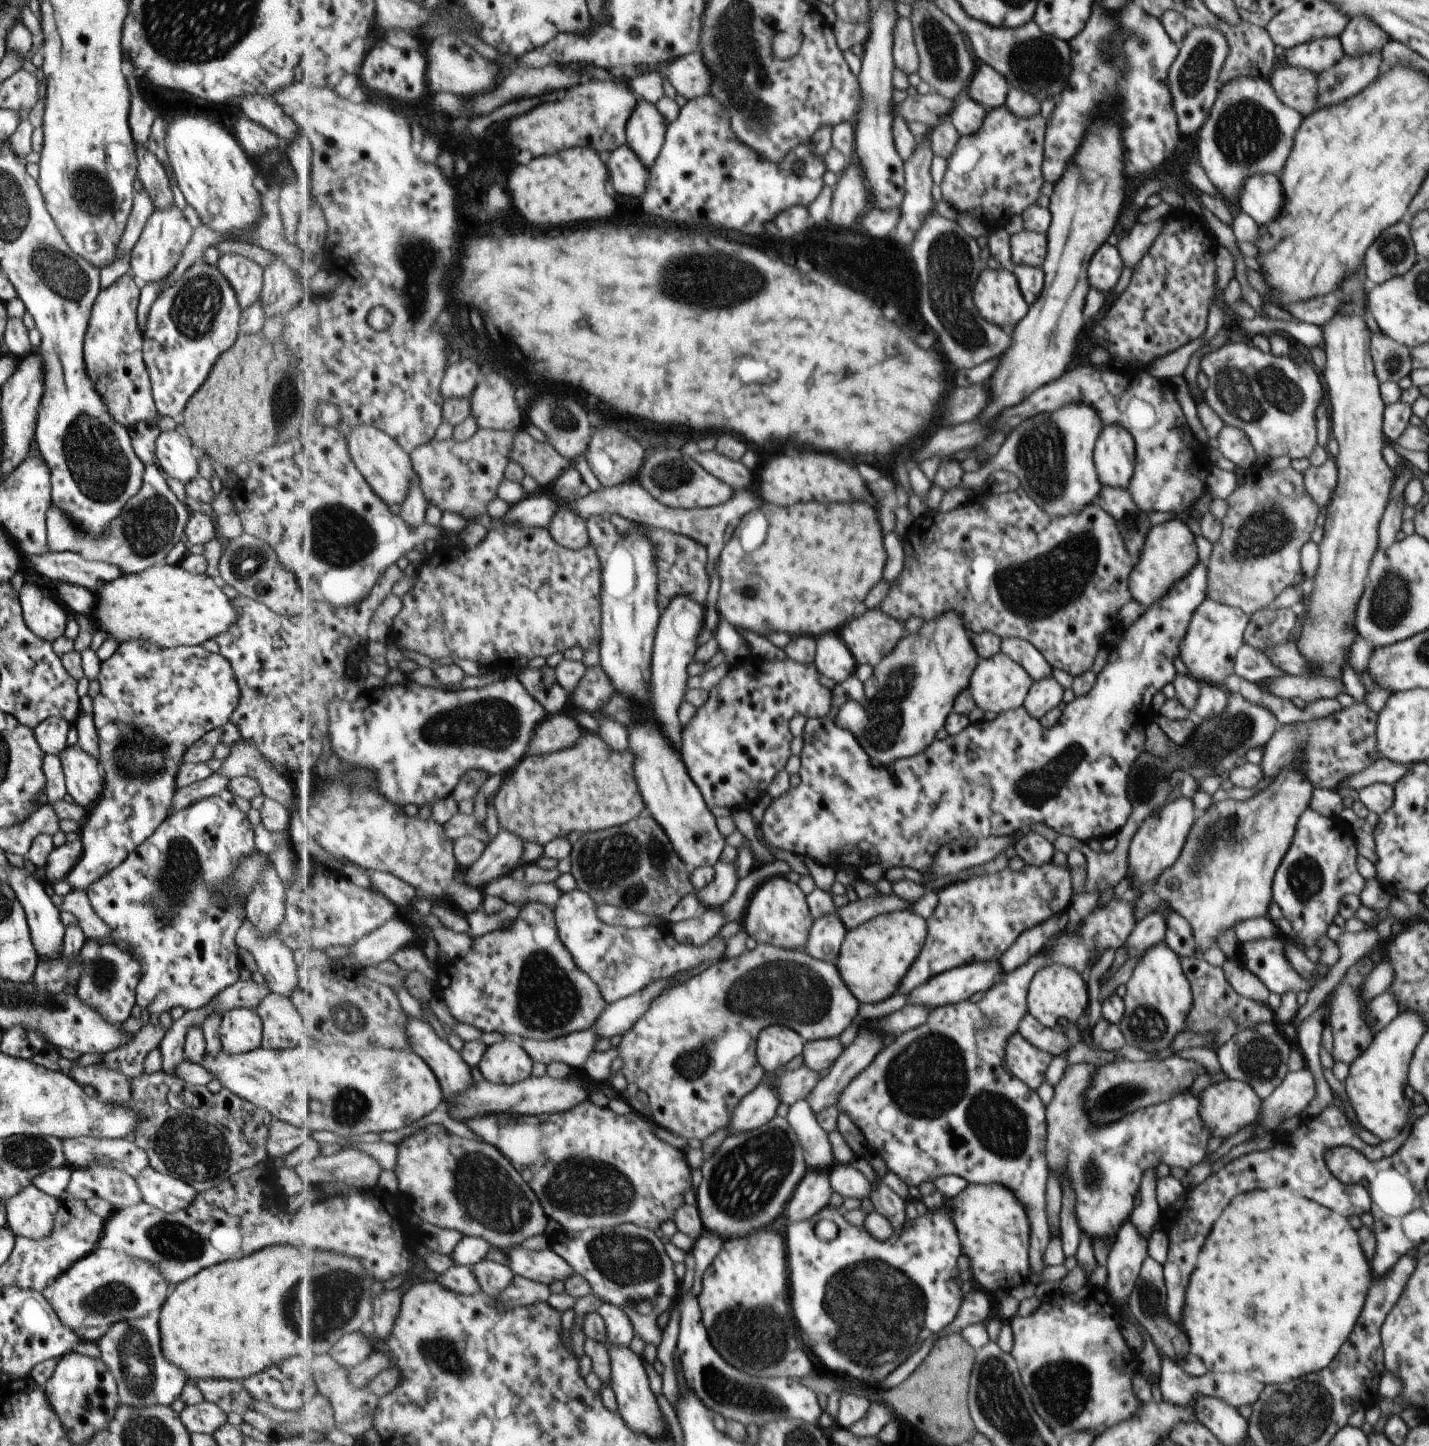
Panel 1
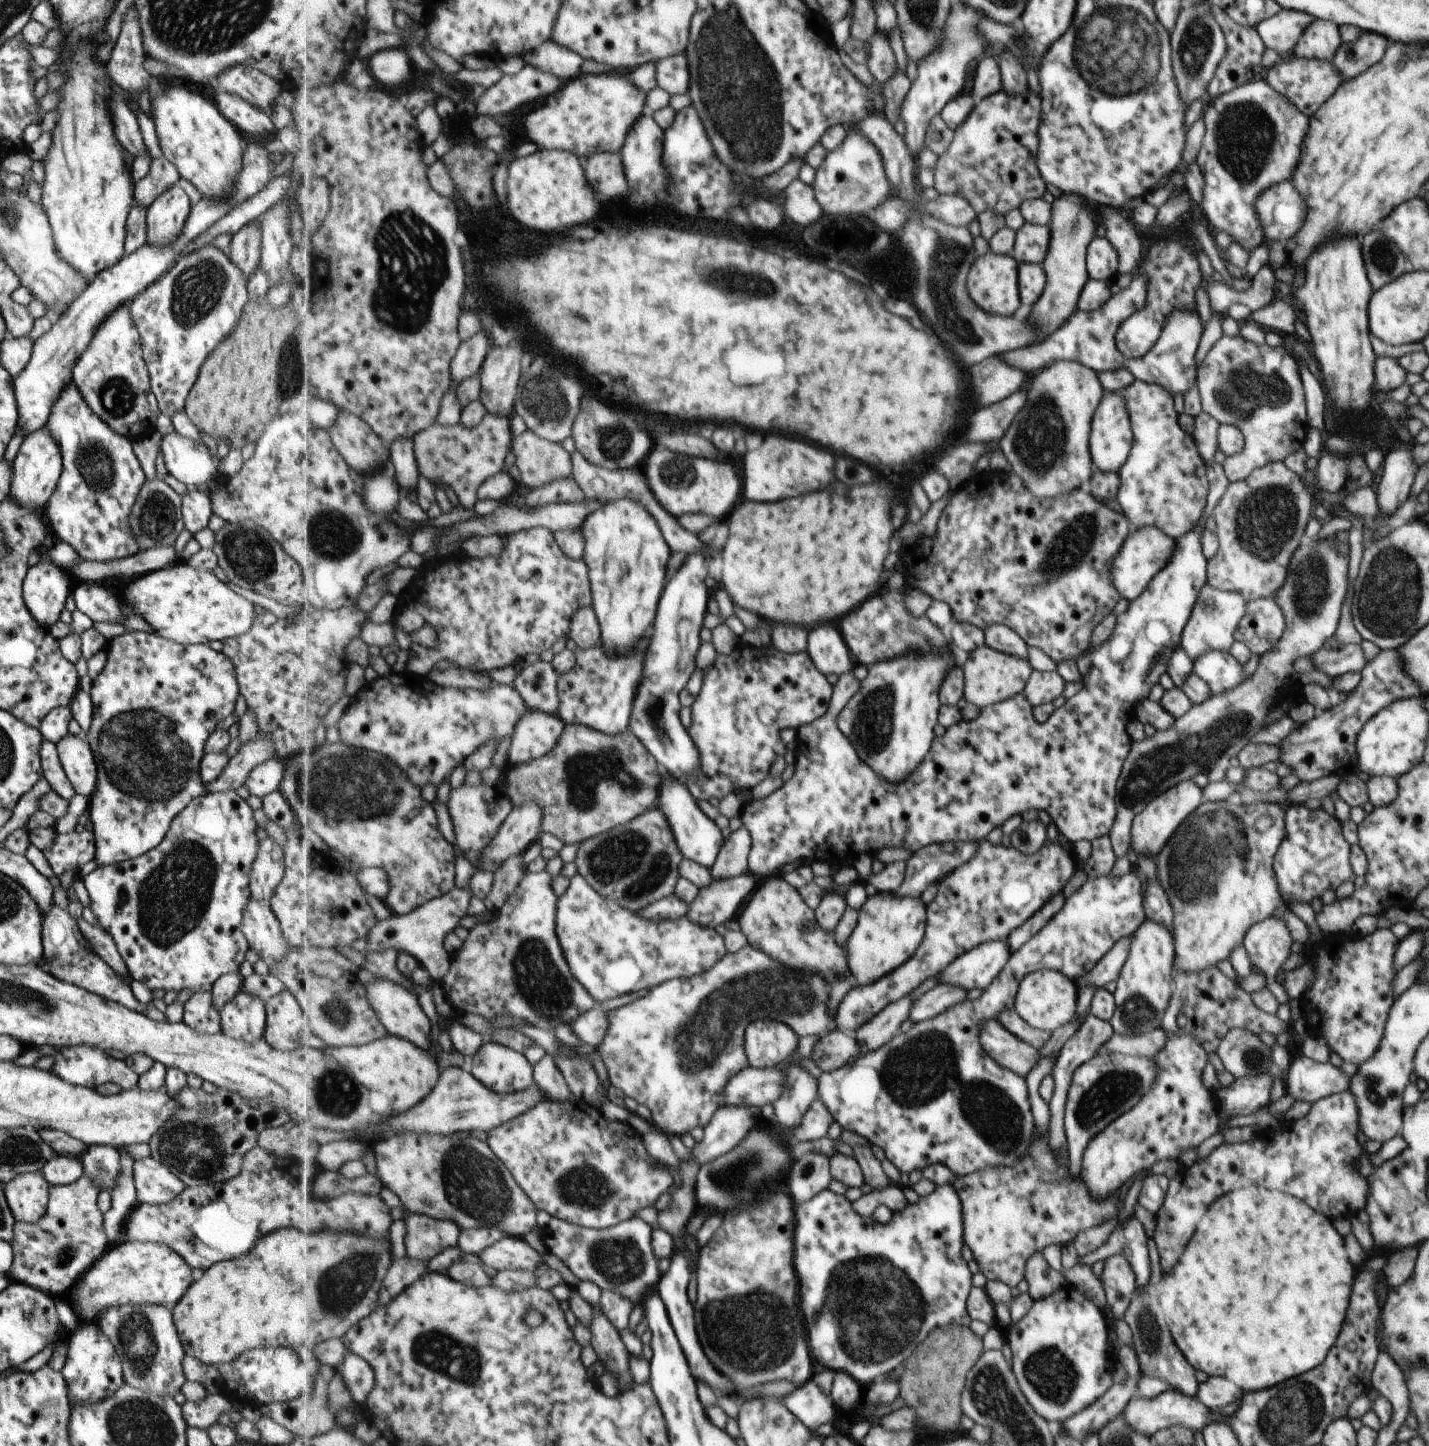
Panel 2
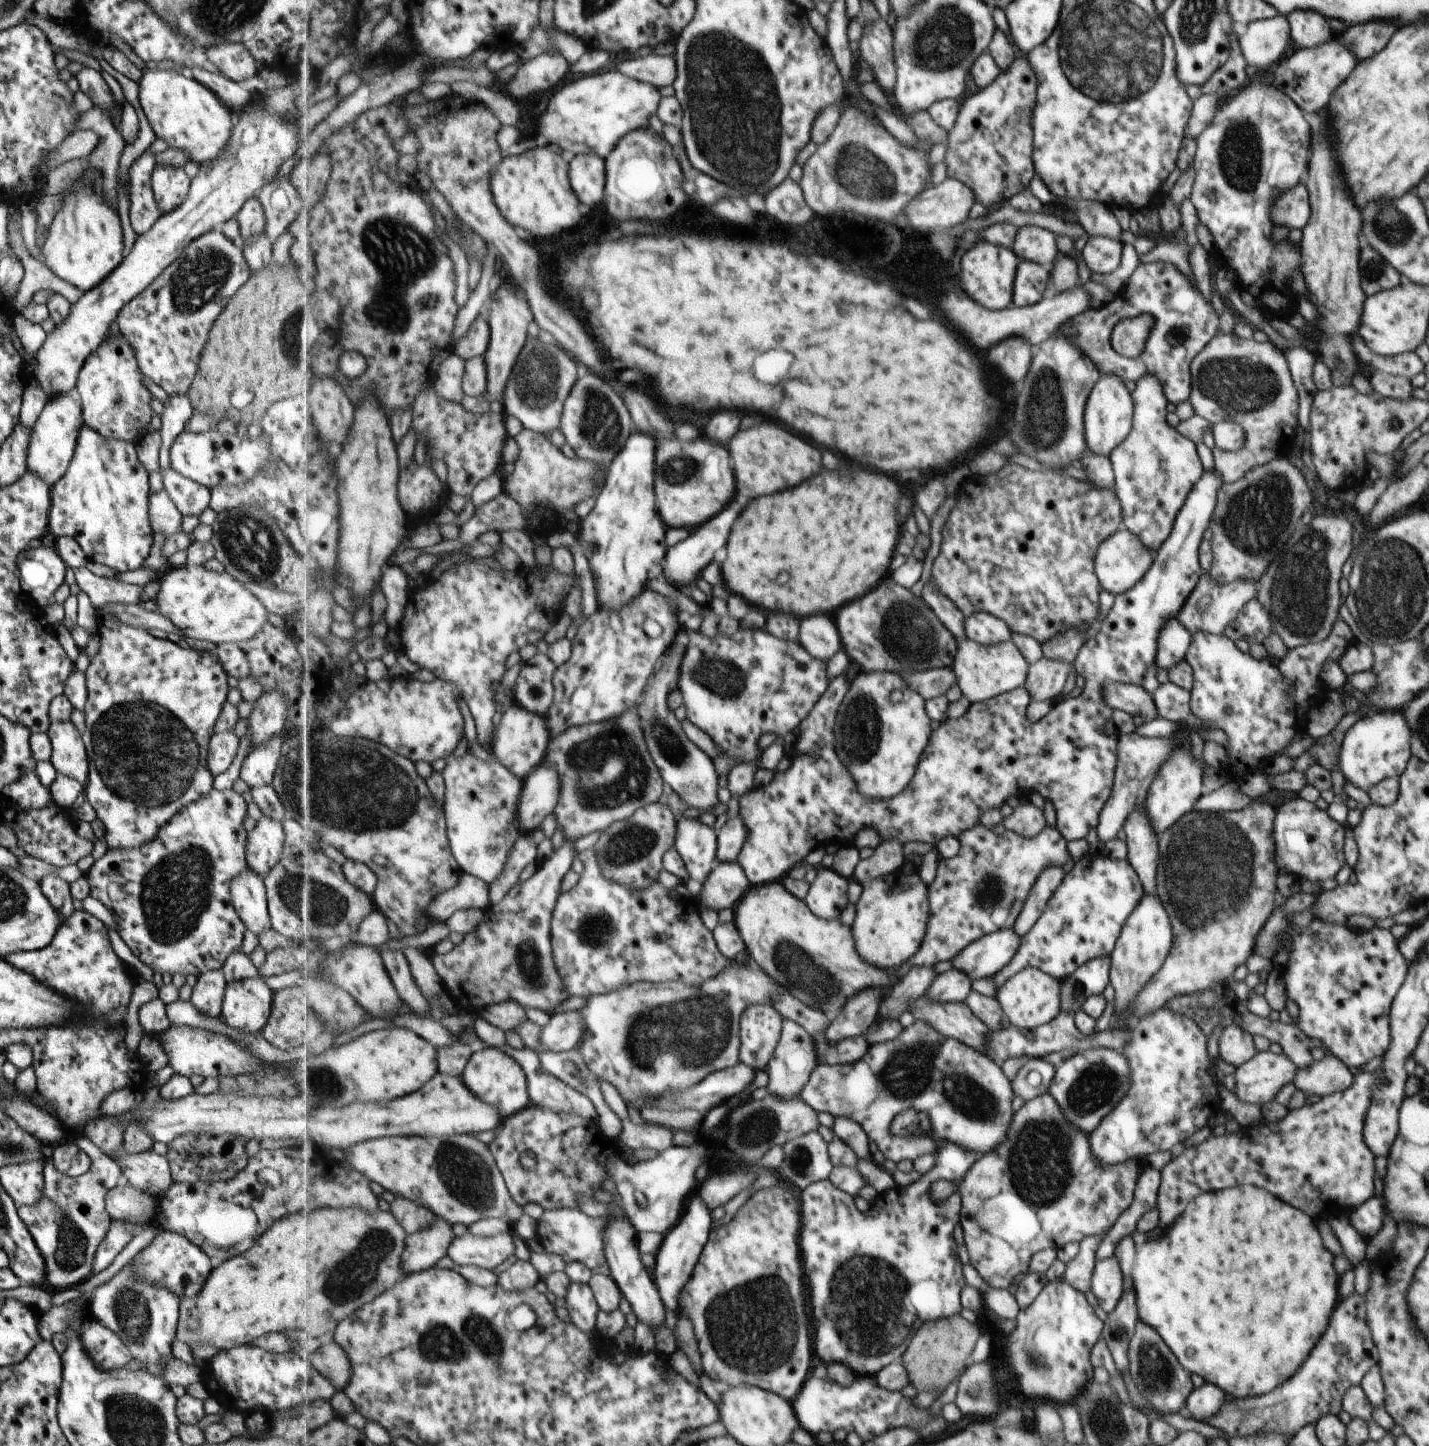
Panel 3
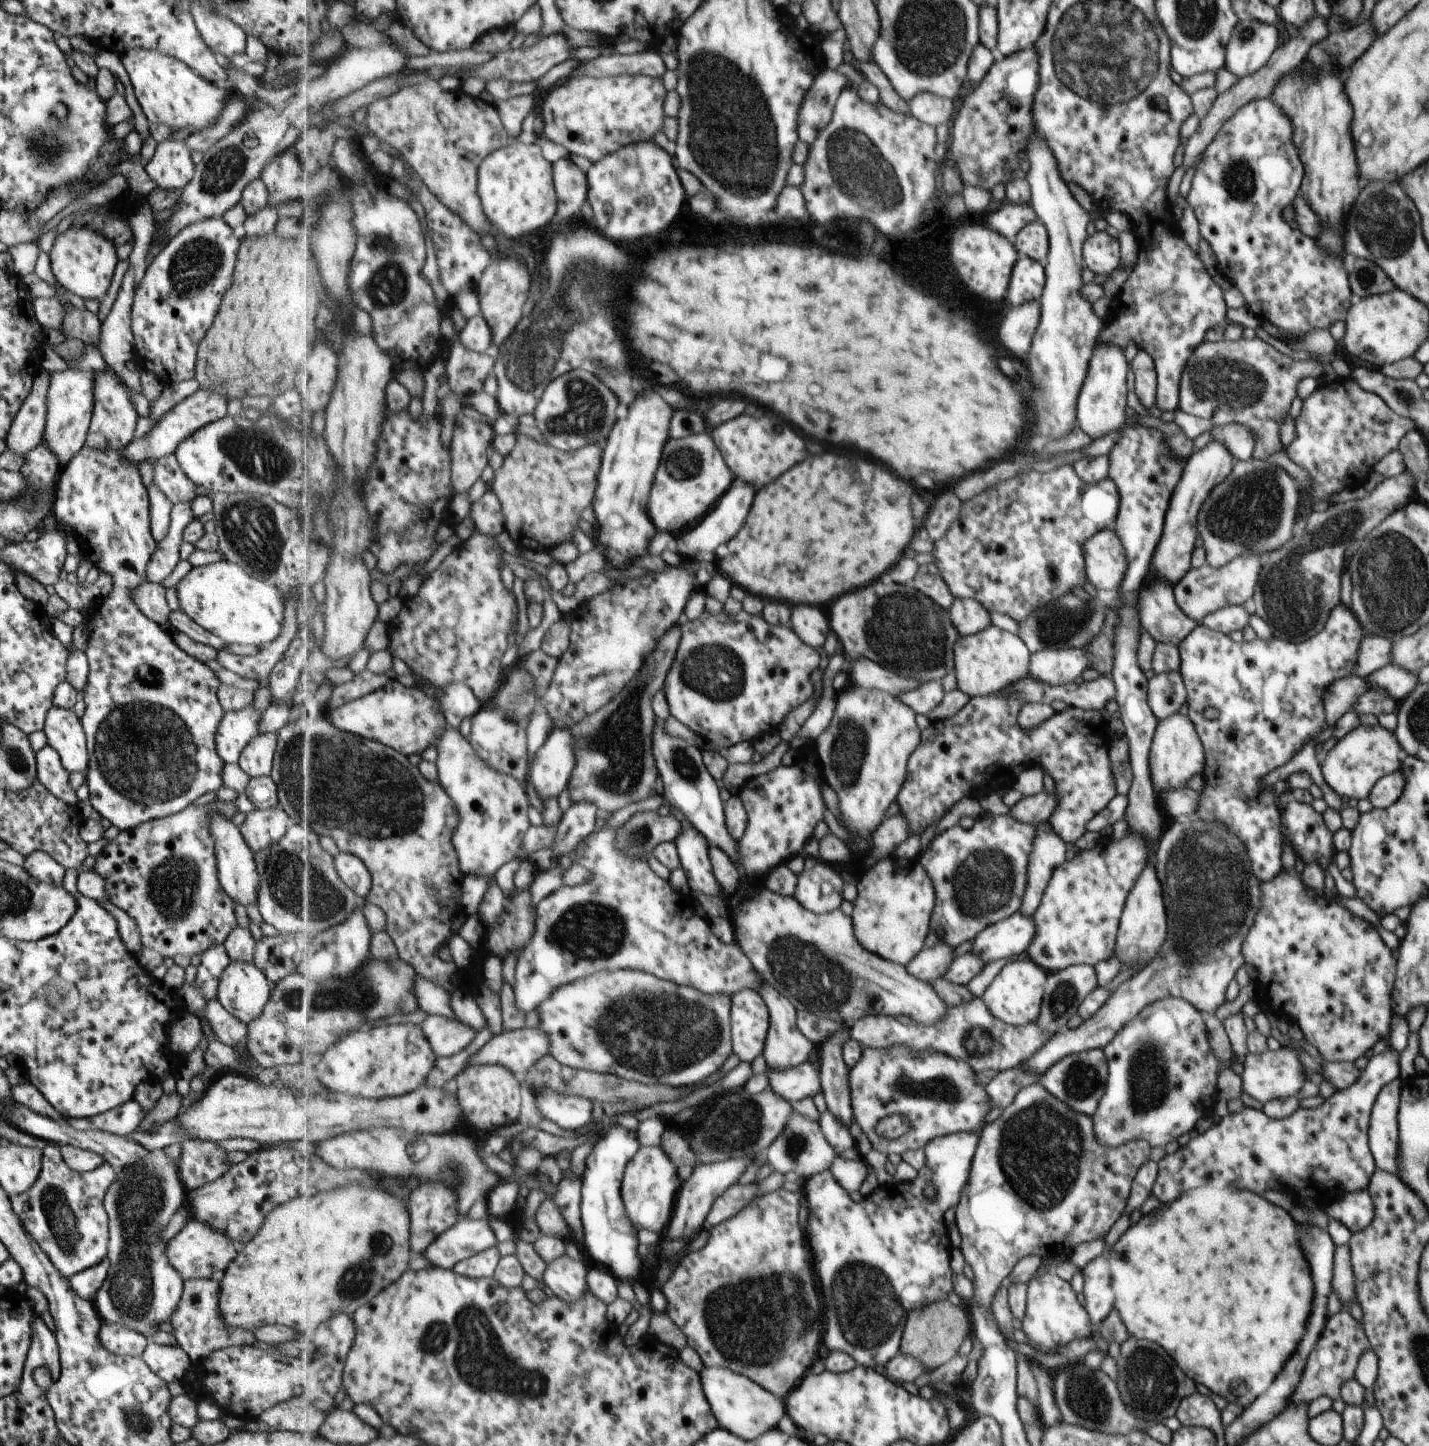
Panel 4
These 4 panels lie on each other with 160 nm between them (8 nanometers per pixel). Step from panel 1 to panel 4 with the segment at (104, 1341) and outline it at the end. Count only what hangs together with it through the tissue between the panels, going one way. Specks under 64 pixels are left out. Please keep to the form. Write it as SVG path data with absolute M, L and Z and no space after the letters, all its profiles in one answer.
M162 1150L146 1152L144 1160L116 1170L115 1174L102 1202L108 1218L107 1276L91 1301L97 1316L103 1322L119 1322L121 1326L133 1329L149 1339L157 1324L168 1322L182 1291L183 1280L169 1264L165 1242L160 1239L160 1232L168 1224L173 1213L184 1204L185 1188L178 1179L176 1164L167 1159Z

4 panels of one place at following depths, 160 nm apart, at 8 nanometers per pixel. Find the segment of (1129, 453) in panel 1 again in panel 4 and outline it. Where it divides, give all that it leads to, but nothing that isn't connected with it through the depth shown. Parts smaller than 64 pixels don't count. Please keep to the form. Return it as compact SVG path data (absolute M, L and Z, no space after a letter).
M1095 345L1089 359L1088 374L1076 400L1075 424L1091 440L1101 438L1108 432L1119 431L1125 422L1125 372L1127 362L1117 345Z

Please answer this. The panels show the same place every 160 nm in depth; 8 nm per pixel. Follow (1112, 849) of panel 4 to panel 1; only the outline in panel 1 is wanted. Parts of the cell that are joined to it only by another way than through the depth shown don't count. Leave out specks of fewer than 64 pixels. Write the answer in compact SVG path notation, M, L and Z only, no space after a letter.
M1120 898L1119 900L1111 899L1109 904L1102 910L1098 909L1098 905L1088 913L1086 919L1080 923L1080 926L1076 929L1076 932L1069 934L1063 930L1059 932L1060 936L1057 942L1053 944L1052 948L1047 951L1037 953L1032 956L1031 959L1026 961L1023 966L1016 968L1016 971L1010 973L1003 973L1003 981L992 984L991 987L985 991L975 1005L971 1006L966 1001L950 1004L944 1007L939 1007L930 1012L929 1018L925 1024L907 1031L905 1034L899 1035L890 1044L885 1047L876 1057L875 1060L862 1072L859 1073L857 1078L853 1079L846 1086L843 1094L840 1096L840 1102L837 1104L841 1108L842 1112L847 1111L850 1117L855 1121L855 1124L860 1128L867 1144L875 1148L875 1153L880 1156L887 1166L887 1170L896 1174L907 1186L919 1186L923 1182L931 1181L934 1183L939 1177L945 1175L957 1175L965 1178L965 1182L968 1184L984 1185L984 1184L996 1184L1003 1185L1015 1194L1016 1199L1024 1206L1024 1211L1028 1213L1029 1224L1031 1225L1031 1238L1029 1239L1029 1266L1030 1271L1038 1273L1044 1266L1043 1256L1045 1252L1045 1246L1048 1246L1047 1240L1049 1240L1049 1228L1047 1228L1047 1220L1045 1220L1045 1180L1047 1180L1047 1166L1045 1166L1045 1156L1043 1156L1043 1146L1045 1146L1045 1120L1043 1120L1043 1104L1041 1099L1037 1096L1037 1093L1028 1087L1016 1077L1003 1063L1004 1048L1006 1047L1007 1039L1015 1032L1020 1024L1020 1020L1027 1014L1027 990L1028 983L1031 982L1031 978L1037 971L1044 966L1050 964L1065 965L1069 968L1076 969L1077 972L1081 972L1088 964L1089 960L1093 956L1095 950L1098 950L1101 954L1107 950L1107 948L1113 948L1114 950L1127 940L1128 936L1132 932L1132 928L1136 924L1135 910L1131 907L1129 902Z

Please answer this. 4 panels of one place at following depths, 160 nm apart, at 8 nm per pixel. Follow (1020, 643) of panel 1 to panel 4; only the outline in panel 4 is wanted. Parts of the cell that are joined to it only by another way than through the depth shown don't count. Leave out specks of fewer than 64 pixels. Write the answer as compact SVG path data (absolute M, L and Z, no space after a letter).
M955 599L949 614L960 636L977 634L990 624L986 608L973 599Z

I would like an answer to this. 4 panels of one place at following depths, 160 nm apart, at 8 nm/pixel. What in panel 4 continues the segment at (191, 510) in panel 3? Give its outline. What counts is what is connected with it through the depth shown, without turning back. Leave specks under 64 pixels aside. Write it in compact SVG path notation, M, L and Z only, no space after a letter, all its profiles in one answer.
M173 454L158 458L153 466L152 482L172 505L191 503L196 496L195 485L183 474Z

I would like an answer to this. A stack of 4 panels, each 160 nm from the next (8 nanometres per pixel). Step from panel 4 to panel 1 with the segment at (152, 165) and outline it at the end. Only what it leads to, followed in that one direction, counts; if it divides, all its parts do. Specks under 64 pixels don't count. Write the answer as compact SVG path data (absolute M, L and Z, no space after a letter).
M175 205L152 211L141 234L139 234L137 242L129 252L129 273L139 285L163 281L171 273L181 256L181 252L185 250L185 244L189 242L191 231L192 228Z

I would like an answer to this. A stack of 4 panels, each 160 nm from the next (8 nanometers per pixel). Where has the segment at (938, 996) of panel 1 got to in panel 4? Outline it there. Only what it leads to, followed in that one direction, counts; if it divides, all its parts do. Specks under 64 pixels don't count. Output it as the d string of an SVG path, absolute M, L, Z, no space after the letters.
M1018 911L999 922L985 927L973 942L971 952L979 954L984 966L995 960L1005 960L1027 950L1035 936L1033 917Z

